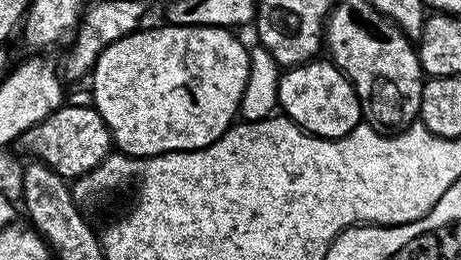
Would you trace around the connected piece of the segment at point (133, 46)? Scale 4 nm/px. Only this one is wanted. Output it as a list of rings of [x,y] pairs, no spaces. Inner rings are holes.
[[[162,23],[162,28],[142,27],[140,30],[131,33],[129,36],[119,38],[111,42],[99,54],[97,64],[93,67],[91,81],[93,80],[92,107],[107,122],[109,133],[113,136],[113,143],[124,155],[134,158],[146,156],[158,156],[168,152],[194,152],[200,148],[211,146],[222,134],[238,119],[241,99],[243,98],[243,86],[247,86],[247,74],[249,73],[249,48],[241,45],[236,40],[234,33],[227,28],[206,28],[195,24],[170,24]]]

